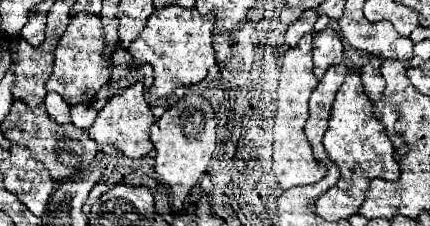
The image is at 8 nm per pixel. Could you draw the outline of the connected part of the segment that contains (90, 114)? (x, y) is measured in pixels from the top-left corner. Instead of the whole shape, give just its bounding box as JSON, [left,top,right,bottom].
[71,103,97,129]

